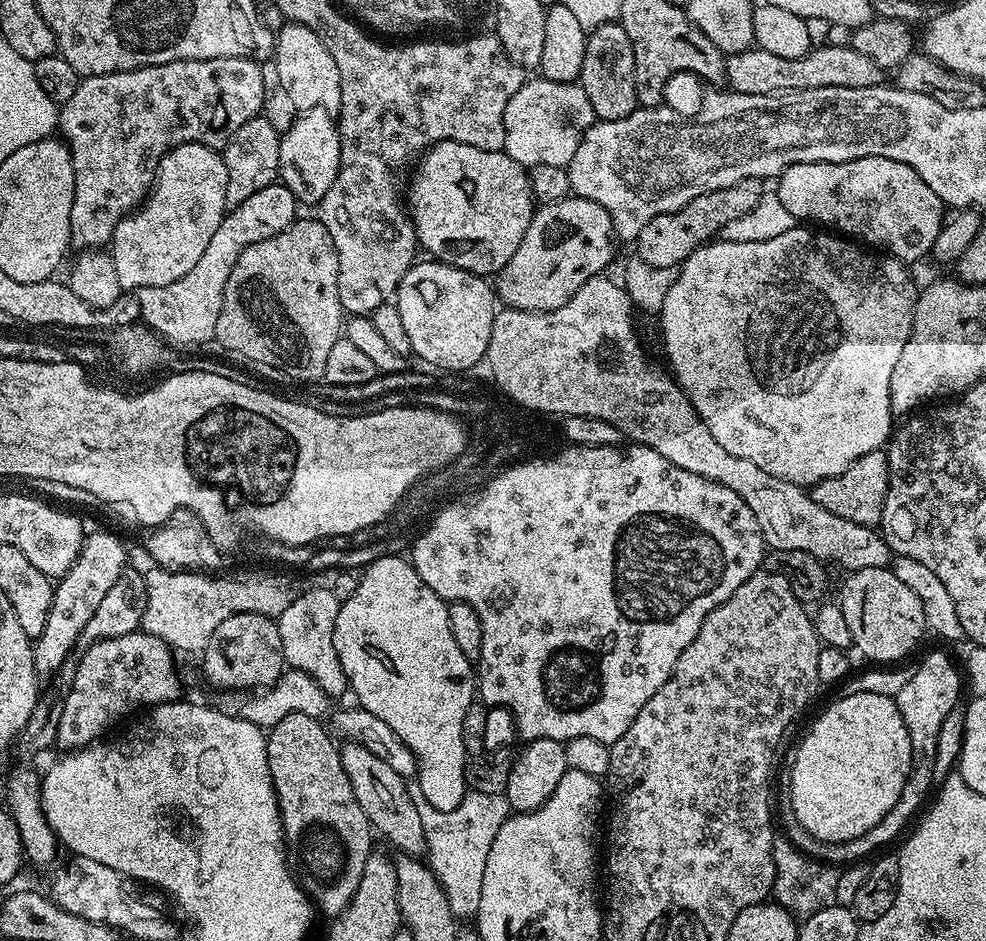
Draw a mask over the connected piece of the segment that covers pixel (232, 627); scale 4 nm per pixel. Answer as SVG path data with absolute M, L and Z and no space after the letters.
M234 614L210 634L210 642L204 647L204 676L216 688L248 688L244 690L259 690L271 688L278 678L286 671L284 655L282 654L282 634L278 634L276 620L262 614Z

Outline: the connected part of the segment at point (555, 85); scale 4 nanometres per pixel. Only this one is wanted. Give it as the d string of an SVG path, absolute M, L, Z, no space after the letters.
M543 78L535 79L525 79L518 94L514 94L510 102L506 102L503 151L507 152L510 159L524 165L528 170L534 166L567 168L570 158L574 158L574 150L578 150L581 136L591 124L597 123L594 106L590 106L590 98L586 98L586 90L582 90L579 83L563 84Z

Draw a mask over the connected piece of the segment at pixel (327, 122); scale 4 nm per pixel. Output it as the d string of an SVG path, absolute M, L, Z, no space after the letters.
M309 108L301 111L300 116L288 129L283 129L280 137L280 170L279 183L287 186L294 194L294 198L301 205L319 205L320 199L334 186L334 178L340 169L340 129L337 121L324 108Z

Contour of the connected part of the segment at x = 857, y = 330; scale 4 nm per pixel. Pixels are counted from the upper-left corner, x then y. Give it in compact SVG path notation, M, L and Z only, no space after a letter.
M797 226L762 242L730 242L723 238L713 239L694 250L675 273L666 302L658 320L664 327L664 352L668 355L667 367L681 390L688 396L694 410L706 422L706 430L714 434L718 446L734 458L746 458L754 466L762 466L766 474L782 478L791 484L808 486L827 476L842 474L858 458L871 452L879 452L887 445L893 431L894 413L890 406L890 374L902 355L902 346L910 338L912 319L916 309L918 287L912 281L905 265L895 256L869 250L851 239L828 230L811 232L811 227Z

